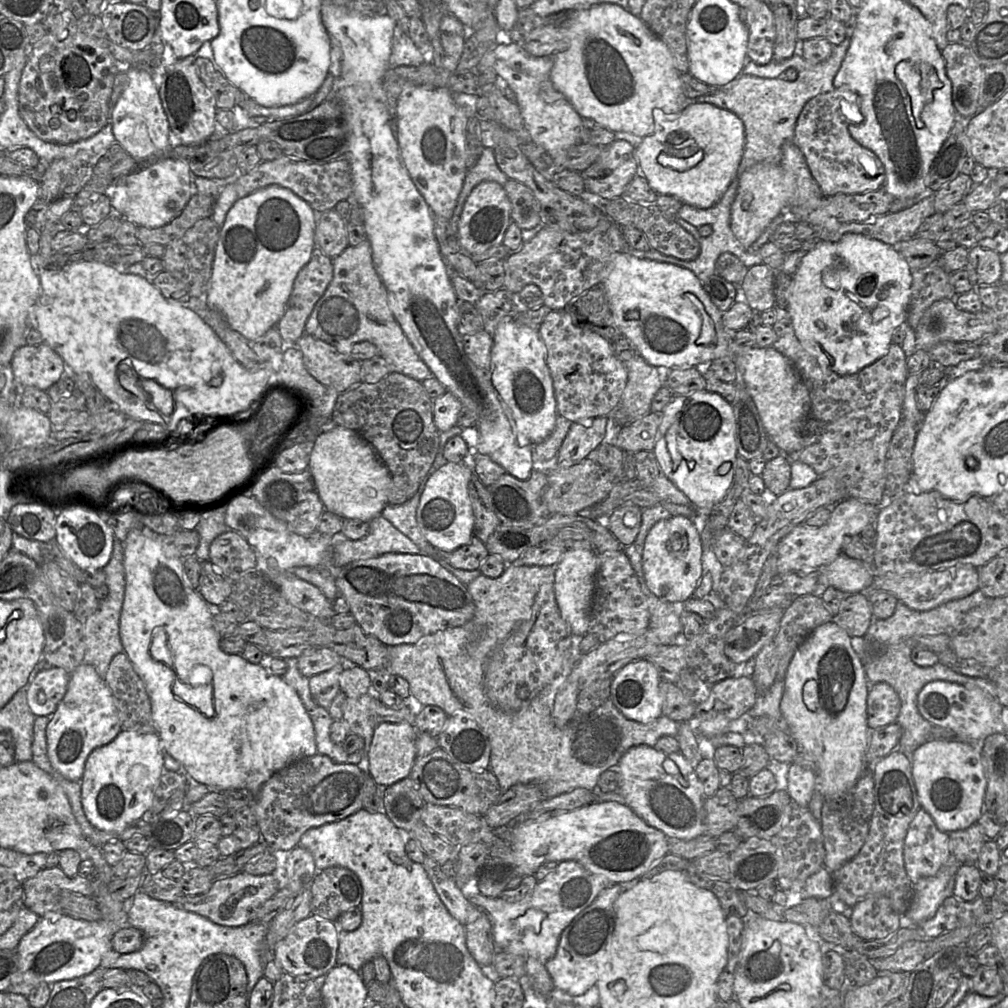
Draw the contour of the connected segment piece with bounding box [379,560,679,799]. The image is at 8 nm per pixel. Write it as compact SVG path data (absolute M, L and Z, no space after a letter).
M440 560L439 563L445 568L447 569L449 572L451 572L454 576L456 576L464 585L467 586L467 589L469 591L469 593L471 594L472 598L473 598L473 601L474 601L474 605L475 605L475 613L474 613L474 616L473 618L468 621L466 624L462 625L462 626L458 626L458 627L453 627L453 628L448 628L448 629L445 629L445 630L442 630L442 631L439 631L439 632L436 632L436 633L433 633L433 634L429 634L429 635L426 635L426 636L423 636L422 638L420 638L416 643L414 644L400 644L400 645L395 645L395 646L388 646L388 661L387 661L387 664L386 666L384 667L384 669L380 669L379 671L381 670L384 670L384 672L389 676L389 675L398 675L398 676L401 676L403 677L404 679L406 679L409 683L409 688L410 688L410 697L409 697L409 700L405 700L406 702L413 702L415 703L418 707L424 707L424 706L427 706L427 705L435 705L435 706L438 706L440 707L442 710L444 710L444 712L450 716L450 715L466 715L468 716L469 718L473 719L483 730L484 732L486 733L489 741L490 741L490 745L491 745L491 757L490 757L490 770L492 771L492 773L496 776L496 778L498 779L498 782L499 782L499 785L502 789L503 792L509 790L512 786L516 785L516 784L535 784L537 785L541 790L542 792L544 793L544 795L546 796L547 799L551 799L551 798L554 798L556 796L559 796L561 794L564 794L564 793L568 793L568 792L571 792L577 788L585 788L585 789L588 789L588 790L594 790L597 788L597 785L598 785L598 779L600 777L600 775L611 769L611 768L616 768L616 766L618 765L620 759L622 758L622 756L632 747L634 746L639 746L639 745L646 745L646 746L649 746L649 747L655 747L657 741L659 740L659 738L661 738L662 736L676 736L677 733L678 733L678 730L679 730L679 722L676 722L670 718L668 718L667 716L665 715L661 715L660 717L658 717L657 719L655 719L653 722L651 723L648 723L648 724L642 724L642 723L639 723L639 722L636 722L636 721L633 721L633 720L629 720L627 719L614 705L613 701L611 698L608 698L603 704L601 704L598 708L596 708L594 711L586 714L586 715L576 715L567 725L565 725L564 727L558 727L557 725L554 724L553 720L552 720L552 708L553 708L553 705L554 705L554 700L555 700L555 696L552 696L552 691L550 691L550 684L544 688L544 690L542 690L534 699L532 699L526 706L524 706L523 708L521 708L520 710L516 711L516 712L512 712L512 713L507 713L507 712L504 712L504 711L501 711L499 709L497 709L496 707L494 707L490 701L488 700L488 698L486 697L486 694L485 694L485 690L484 690L484 683L483 683L483 680L484 680L484 672L485 672L485 666L486 666L486 662L487 662L487 659L489 657L489 655L491 654L491 652L495 649L495 647L497 645L499 645L501 642L503 642L507 637L508 635L516 628L518 627L522 622L524 622L525 620L529 619L530 616L531 616L531 611L532 611L532 606L533 606L533 603L534 603L534 600L535 600L535 597L536 597L536 594L541 586L542 583L546 582L546 581L550 581L553 583L554 581L554 573L555 573L555 565L549 565L549 566L527 566L527 565L513 565L513 564L507 564L507 566L505 567L505 570L503 571L503 573L499 576L499 577L496 577L496 578L490 578L490 577L487 577L485 575L483 575L479 569L476 569L476 570L462 570L462 569L457 569L457 568L454 568L452 567L450 564L448 564L445 560Z

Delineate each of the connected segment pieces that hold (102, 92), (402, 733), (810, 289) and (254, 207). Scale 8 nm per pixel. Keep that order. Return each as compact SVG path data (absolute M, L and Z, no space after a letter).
M86 13L80 19L70 21L66 39L58 40L47 33L33 45L22 71L18 100L22 119L38 138L50 143L69 144L93 136L110 122L109 100L115 76L133 65L120 64L112 55L108 43L101 17Z
M381 722L377 724L367 753L365 772L368 773L377 784L384 787L408 777L417 757L417 733L418 731L415 729L413 723L410 722Z
M844 234L837 242L819 241L802 258L792 276L787 309L795 335L803 348L830 370L854 374L885 356L893 331L906 321L912 275L897 248L861 234Z
M270 185L239 198L229 209L219 231L205 303L217 310L248 342L262 337L277 326L285 313L295 278L309 262L315 247L315 227L315 211L287 188Z

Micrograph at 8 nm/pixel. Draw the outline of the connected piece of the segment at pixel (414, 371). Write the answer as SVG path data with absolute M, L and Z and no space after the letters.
M366 239L357 246L348 245L340 255L332 258L332 264L332 281L307 319L305 333L348 355L354 344L371 342L391 366L391 372L401 373L420 382L434 377L389 308L387 290L374 267L369 241Z

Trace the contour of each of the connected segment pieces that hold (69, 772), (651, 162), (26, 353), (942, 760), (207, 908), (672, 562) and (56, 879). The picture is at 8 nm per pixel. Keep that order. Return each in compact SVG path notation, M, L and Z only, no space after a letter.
M81 663L70 673L65 696L50 716L46 728L47 754L52 766L66 779L80 781L91 751L109 743L121 730L109 687L93 666Z
M691 103L687 107L685 107L681 113L678 114L677 117L672 119L667 119L659 123L657 129L650 135L645 136L635 150L636 159L638 162L639 170L643 177L647 180L650 187L658 194L658 195L671 195L679 199L683 204L691 205L697 208L706 209L714 206L716 203L720 201L726 192L727 188L731 184L732 180L736 176L738 167L740 165L745 145L745 129L742 120L733 112L729 110L725 110L722 108L718 108L709 103Z
M45 343L19 347L10 365L18 385L43 391L47 391L67 373L62 357Z
M929 739L912 754L912 776L921 807L946 833L977 823L984 810L987 777L982 756L973 744Z
M241 871L233 876L213 881L211 888L205 894L183 895L172 904L202 915L216 924L238 927L250 923L254 919L254 911L277 891L278 882L273 874L252 875Z
M671 515L649 530L642 550L642 568L647 587L667 602L683 602L693 596L703 575L703 544L691 517Z
M56 866L42 869L23 883L23 905L40 918L48 912L59 912L58 897L64 890L95 898L87 878L79 874L68 877Z

